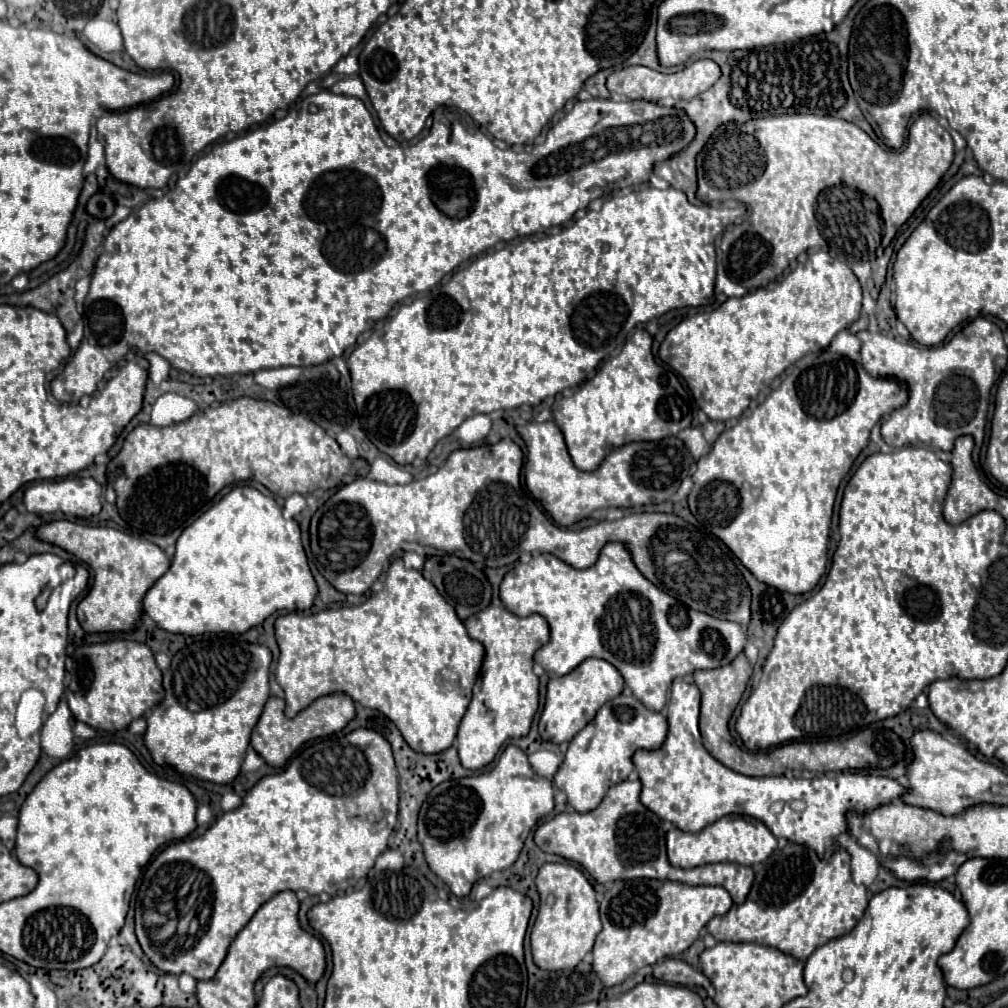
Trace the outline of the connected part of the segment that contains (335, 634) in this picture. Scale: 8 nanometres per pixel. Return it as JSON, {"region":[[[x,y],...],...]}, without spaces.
{"region":[[[400,558],[390,564],[384,588],[364,604],[322,610],[318,614],[290,612],[278,616],[274,628],[280,646],[276,680],[286,694],[288,718],[294,718],[300,710],[326,694],[344,692],[354,702],[360,702],[360,706],[374,708],[388,716],[408,746],[420,754],[440,754],[452,746],[486,654],[484,646],[468,636],[462,620],[438,594],[434,584],[418,570],[404,568]]]}

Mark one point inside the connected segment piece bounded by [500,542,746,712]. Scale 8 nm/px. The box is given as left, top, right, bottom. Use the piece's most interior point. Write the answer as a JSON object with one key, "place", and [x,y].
{"place":[610,611]}

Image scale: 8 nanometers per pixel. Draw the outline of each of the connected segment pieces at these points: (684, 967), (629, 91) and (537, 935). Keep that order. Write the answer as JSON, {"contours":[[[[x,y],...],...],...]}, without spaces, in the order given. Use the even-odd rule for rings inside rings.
{"contours":[[[[666,958],[662,964],[656,964],[652,976],[658,982],[668,982],[668,984],[704,986],[704,988],[710,986],[708,978],[702,972],[694,970],[690,964],[684,964],[684,960],[676,960],[676,958]]],[[[696,60],[692,62],[690,66],[686,66],[684,70],[678,70],[674,74],[662,74],[662,72],[656,72],[652,68],[646,68],[646,66],[628,66],[628,68],[622,68],[618,72],[612,72],[606,80],[606,86],[612,94],[620,94],[620,96],[626,96],[628,100],[652,100],[652,102],[658,102],[666,96],[672,96],[672,98],[694,98],[702,92],[706,92],[710,86],[714,86],[714,82],[722,76],[720,72],[720,66],[714,62],[714,60]]],[[[560,862],[544,864],[536,876],[536,886],[540,892],[540,912],[530,934],[534,962],[542,970],[574,968],[592,950],[602,930],[596,892],[576,866]]]]}

